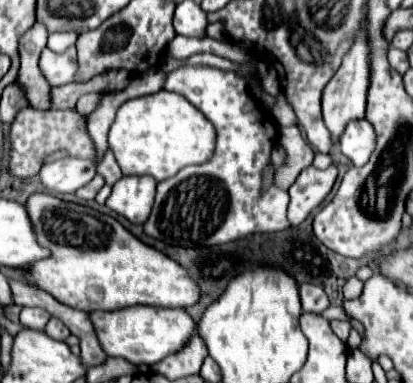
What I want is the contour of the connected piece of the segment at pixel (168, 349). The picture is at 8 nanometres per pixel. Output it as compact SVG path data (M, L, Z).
M130 306L128 310L112 310L112 312L96 310L96 312L90 312L88 316L90 316L94 334L102 346L102 350L108 356L118 356L132 364L156 364L162 358L166 358L168 354L178 352L188 342L188 338L196 332L196 322L184 310L164 310L160 306Z

